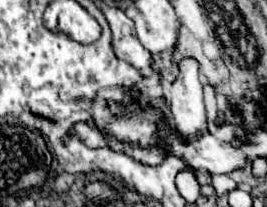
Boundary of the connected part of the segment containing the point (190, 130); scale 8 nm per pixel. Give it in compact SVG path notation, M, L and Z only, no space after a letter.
M183 60L179 64L179 78L171 84L167 102L177 136L187 144L197 140L205 132L205 102L195 60Z

